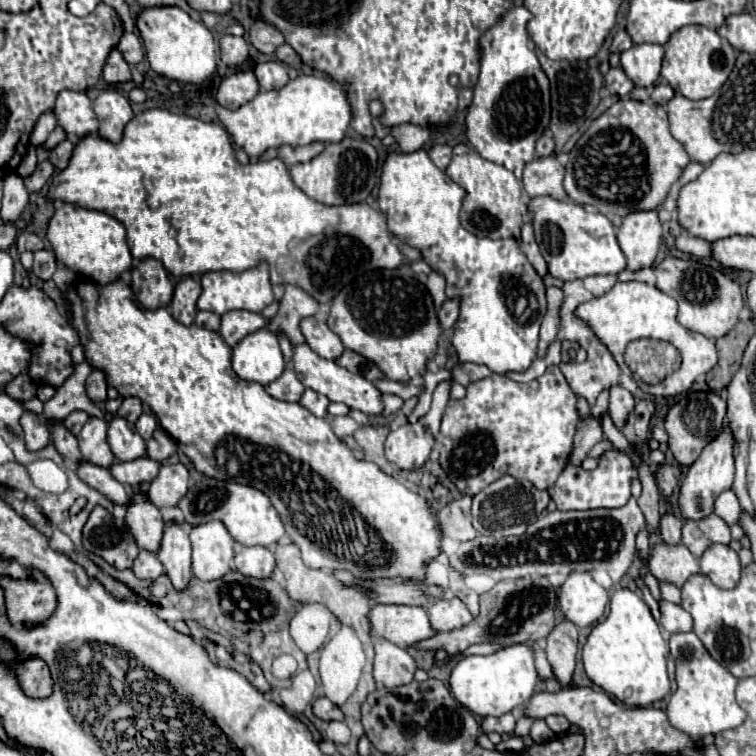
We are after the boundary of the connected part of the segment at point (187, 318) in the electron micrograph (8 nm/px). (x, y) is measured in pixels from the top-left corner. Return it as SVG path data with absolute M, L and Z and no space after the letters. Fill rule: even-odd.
M184 278L182 282L178 282L178 286L174 290L174 298L168 306L170 314L186 326L192 324L196 318L196 300L198 300L200 292L202 292L202 286L194 278Z

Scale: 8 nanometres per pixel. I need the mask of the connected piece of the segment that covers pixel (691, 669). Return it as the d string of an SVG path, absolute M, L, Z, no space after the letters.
M678 632L670 636L670 656L676 664L676 692L668 700L668 720L674 728L690 734L692 738L704 738L706 734L718 734L730 728L738 728L746 720L746 712L738 706L734 690L738 678L734 678L722 664L718 664L700 638L694 632Z

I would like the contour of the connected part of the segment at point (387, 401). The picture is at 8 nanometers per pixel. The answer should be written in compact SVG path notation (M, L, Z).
M382 394L384 396L384 412L382 416L390 416L390 414L396 414L400 408L402 408L402 398L396 396L396 394Z

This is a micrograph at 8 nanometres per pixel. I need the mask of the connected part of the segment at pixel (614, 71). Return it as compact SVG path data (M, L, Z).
M618 66L618 68L610 68L608 74L604 76L606 80L606 88L610 90L610 94L618 94L618 96L626 96L634 84L632 80L628 80L628 76L624 74L624 70Z

